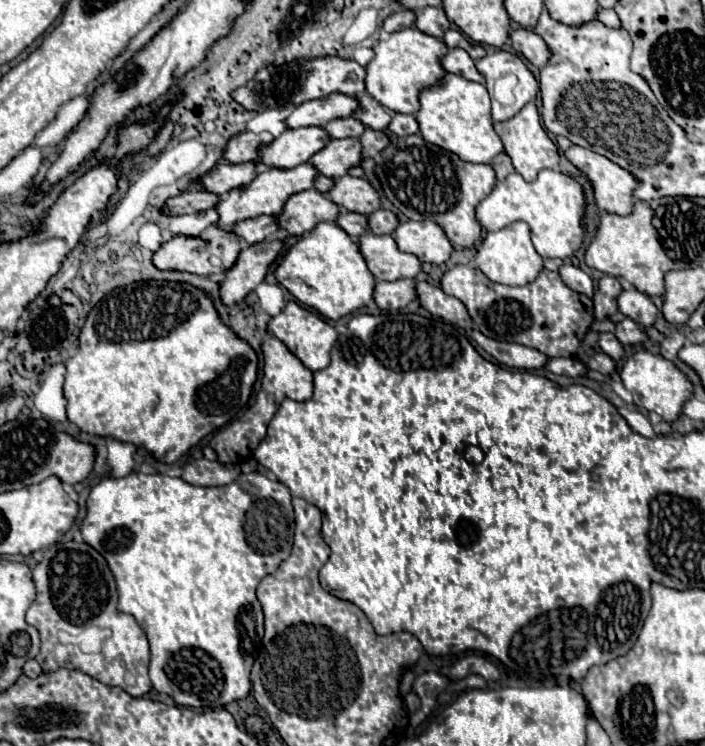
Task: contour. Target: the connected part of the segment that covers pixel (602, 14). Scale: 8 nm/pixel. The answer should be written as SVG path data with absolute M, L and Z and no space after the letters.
M600 8L596 18L598 18L602 24L610 26L610 28L618 28L618 26L620 26L620 18L616 16L616 12L614 12L614 10L606 10L606 8Z

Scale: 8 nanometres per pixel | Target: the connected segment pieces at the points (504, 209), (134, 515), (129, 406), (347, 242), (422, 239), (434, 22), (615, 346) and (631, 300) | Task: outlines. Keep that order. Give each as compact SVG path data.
M542 170L534 182L526 182L520 174L508 174L496 182L492 192L476 206L476 220L484 230L500 230L510 222L524 220L532 230L532 244L542 258L568 258L584 238L582 228L584 192L566 174Z
M132 472L120 480L114 478L104 478L100 484L96 484L86 500L86 518L80 526L84 542L90 544L94 550L98 550L116 580L118 588L118 610L132 614L136 622L142 626L142 630L148 636L150 647L149 678L152 686L160 694L172 696L172 700L178 706L192 706L192 708L220 708L226 706L234 700L242 700L250 692L250 670L252 670L252 660L256 658L256 652L262 644L262 634L264 634L264 616L262 608L256 596L256 590L260 580L272 572L278 570L278 566L290 556L292 542L294 542L294 508L292 508L292 496L290 490L280 484L268 480L260 472L250 472L250 474L240 474L234 482L226 486L216 486L216 488L202 488L202 486L192 486L184 482L182 478L170 478L162 474L142 474L142 472Z
M158 280L134 282L134 284L112 290L108 296L104 296L92 308L92 312L86 318L86 324L80 332L80 352L78 352L78 356L74 356L66 362L64 396L68 400L68 406L66 406L68 420L74 422L82 432L88 432L88 434L94 434L94 436L104 436L104 438L114 438L118 442L134 444L138 448L148 450L158 462L172 464L188 448L198 444L204 436L208 436L216 428L228 424L232 418L236 418L246 408L252 386L256 382L256 376L258 376L258 356L256 356L256 352L244 340L236 338L236 334L228 326L222 324L222 320L218 318L218 312L214 310L212 300L202 290L198 290L190 284L180 284L180 282L158 282Z
M320 222L314 230L306 232L282 258L282 262L274 270L276 280L306 308L314 308L320 312L324 318L338 320L346 314L352 314L354 310L362 308L366 302L372 300L374 292L374 276L368 272L364 258L360 256L360 250L356 248L356 240L350 238L342 228L336 226L334 222Z
M430 220L402 222L394 230L394 240L398 250L414 254L420 262L428 264L444 264L452 254L452 244L444 230Z
M424 8L416 12L416 28L428 36L442 38L442 34L450 28L448 18L444 16L442 8Z
M600 334L600 336L598 336L598 348L600 348L604 354L608 354L612 360L616 360L616 362L622 360L624 350L622 350L622 344L616 340L614 334Z
M624 290L618 296L618 308L624 316L632 318L638 326L642 326L644 330L652 328L656 322L656 312L658 308L654 306L654 302L650 300L650 296L638 292L638 290Z

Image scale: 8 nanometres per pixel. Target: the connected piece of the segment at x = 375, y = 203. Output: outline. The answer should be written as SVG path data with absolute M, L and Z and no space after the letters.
M348 174L334 180L334 186L330 188L328 196L340 208L346 208L348 212L358 212L364 216L380 208L380 198L376 190L364 178L354 178Z

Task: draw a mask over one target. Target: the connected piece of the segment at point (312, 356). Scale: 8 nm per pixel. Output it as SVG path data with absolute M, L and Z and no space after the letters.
M288 302L286 308L268 322L268 332L272 332L312 372L322 370L330 364L330 350L338 340L336 330L328 322L324 322L322 318L318 318L296 302Z

